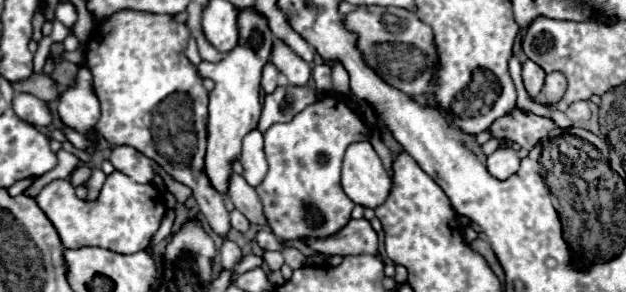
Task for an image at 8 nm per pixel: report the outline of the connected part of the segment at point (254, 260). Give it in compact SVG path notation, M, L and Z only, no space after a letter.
M249 254L249 256L245 256L245 258L243 258L243 260L241 260L233 270L239 272L239 274L243 274L243 272L247 272L249 268L255 268L255 266L261 266L261 258Z

